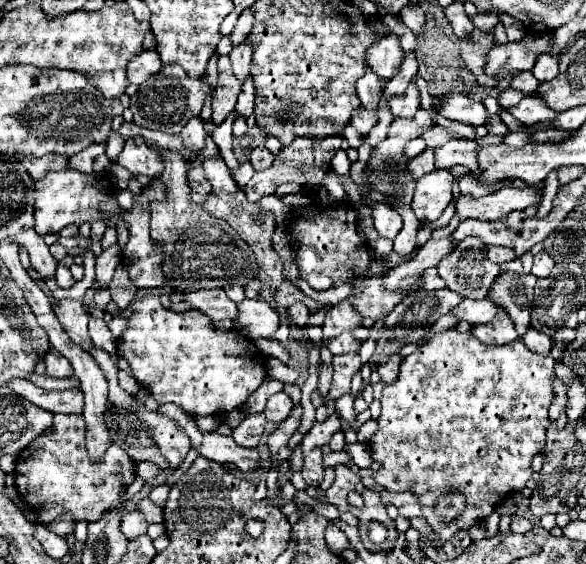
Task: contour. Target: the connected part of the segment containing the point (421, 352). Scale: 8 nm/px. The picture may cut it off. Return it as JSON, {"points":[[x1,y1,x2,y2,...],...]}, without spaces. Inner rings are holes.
{"points":[[456,327,436,333,402,361,398,379,384,385,378,431,368,443,372,459,382,463,374,481,388,491,410,489,420,495,420,503,424,507,422,517,432,523,432,531,438,535,432,543,435,547,442,545,456,533,456,529,470,529,478,519,486,519,492,513,492,507,496,507,508,493,526,487,532,477,530,463,546,443,554,379,552,355,536,355,522,343,522,339,498,347,486,347,474,339,472,333,460,333],[452,491,460,491,464,495,466,507,454,521,446,523,436,513,434,503,440,497,448,497]]}

